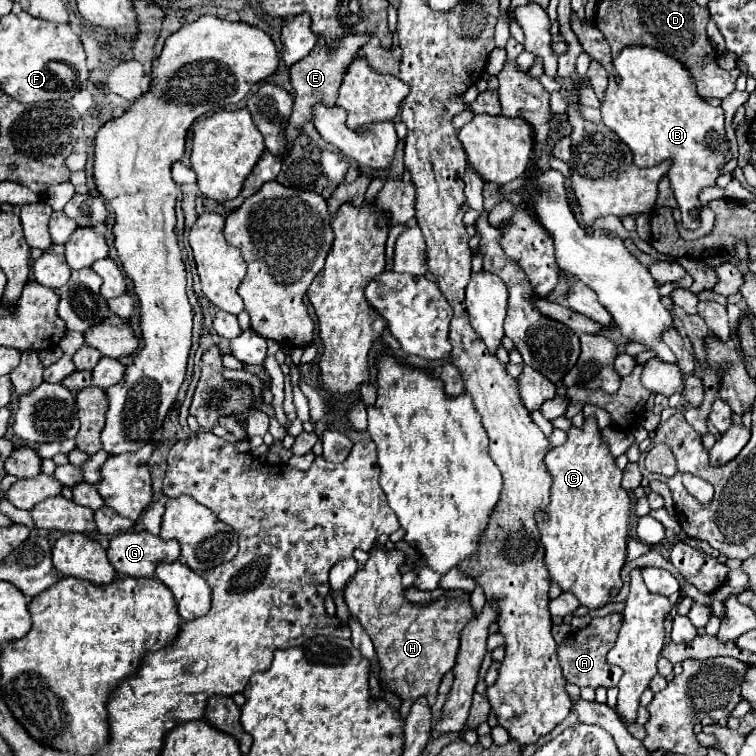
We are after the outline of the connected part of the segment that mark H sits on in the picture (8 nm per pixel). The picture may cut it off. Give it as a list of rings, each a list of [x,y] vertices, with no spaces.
[[[381,546],[371,548],[369,560],[357,570],[345,588],[345,602],[349,612],[355,614],[373,640],[381,664],[381,682],[387,690],[409,702],[425,696],[433,706],[443,674],[455,666],[459,634],[475,612],[469,604],[469,592],[463,590],[451,590],[447,596],[425,606],[409,604],[403,594],[405,588],[399,572],[403,562],[405,554],[399,550],[385,550]]]

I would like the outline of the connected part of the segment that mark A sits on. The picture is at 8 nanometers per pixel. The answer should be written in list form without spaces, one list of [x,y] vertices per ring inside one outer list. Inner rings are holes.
[[[613,612],[613,614],[607,614],[605,618],[593,618],[583,630],[573,632],[565,642],[559,644],[559,648],[557,648],[559,662],[561,662],[567,682],[571,682],[579,688],[585,688],[585,686],[613,688],[613,686],[617,686],[617,682],[621,678],[621,668],[607,664],[605,656],[613,648],[619,628],[621,628],[621,614]]]

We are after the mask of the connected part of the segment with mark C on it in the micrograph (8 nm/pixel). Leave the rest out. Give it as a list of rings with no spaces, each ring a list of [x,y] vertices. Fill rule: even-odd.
[[[585,418],[581,428],[571,426],[567,442],[547,452],[545,464],[553,476],[547,518],[537,518],[545,544],[545,564],[551,580],[573,592],[589,610],[611,602],[611,588],[621,588],[621,568],[627,554],[631,516],[629,492],[621,488],[623,472],[617,468],[595,418]]]

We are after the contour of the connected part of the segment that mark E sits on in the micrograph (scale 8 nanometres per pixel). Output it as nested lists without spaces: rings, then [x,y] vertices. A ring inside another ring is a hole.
[[[353,34],[353,36],[345,36],[339,40],[339,44],[333,48],[329,46],[325,40],[319,40],[317,46],[311,50],[309,56],[305,56],[303,60],[299,60],[297,64],[291,66],[291,84],[297,92],[295,96],[295,104],[293,104],[293,114],[287,126],[287,140],[293,142],[299,128],[311,120],[311,112],[313,112],[313,104],[323,102],[323,104],[335,104],[337,100],[337,92],[343,80],[343,74],[347,70],[347,66],[351,64],[351,60],[357,56],[357,50],[361,46],[365,46],[371,40],[369,34]]]

